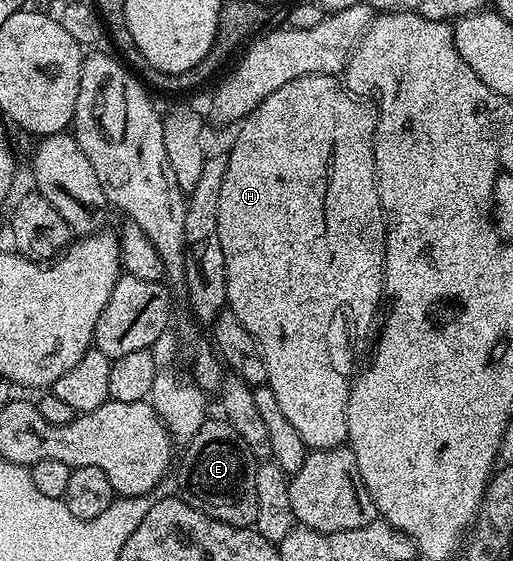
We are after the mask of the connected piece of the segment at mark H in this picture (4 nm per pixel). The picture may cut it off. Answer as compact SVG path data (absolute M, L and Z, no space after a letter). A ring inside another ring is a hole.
M334 75L298 77L282 85L282 89L274 89L274 93L270 93L270 97L266 97L266 101L256 106L239 124L240 132L232 143L232 151L227 152L226 181L222 181L222 193L218 197L218 241L222 245L226 265L227 306L236 314L238 321L246 325L246 329L260 346L268 374L266 386L274 393L274 398L282 408L282 414L290 420L294 429L298 429L298 437L302 437L305 445L317 451L343 447L348 443L348 398L354 386L354 372L357 370L356 354L372 331L372 322L376 319L380 298L383 300L386 295L384 262L388 225L376 184L374 153L378 115L371 106L368 108L364 103L367 102L353 95Z

